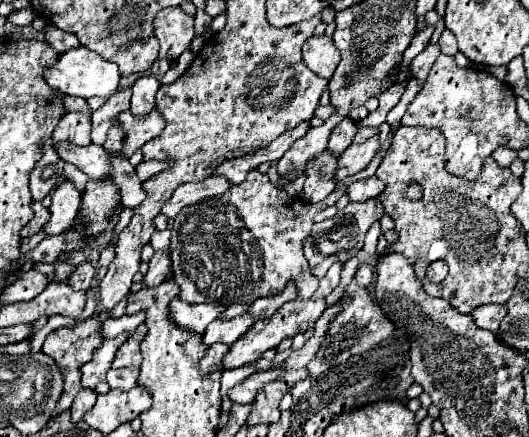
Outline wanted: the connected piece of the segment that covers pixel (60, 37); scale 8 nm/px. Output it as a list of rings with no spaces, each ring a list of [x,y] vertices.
[[[47,22],[47,24],[43,26],[43,34],[45,34],[45,42],[47,42],[51,48],[55,48],[59,54],[65,52],[65,50],[69,50],[69,48],[75,48],[75,46],[79,44],[79,40],[73,38],[73,34],[67,34],[67,32],[59,30],[59,28],[53,26],[51,22]]]

